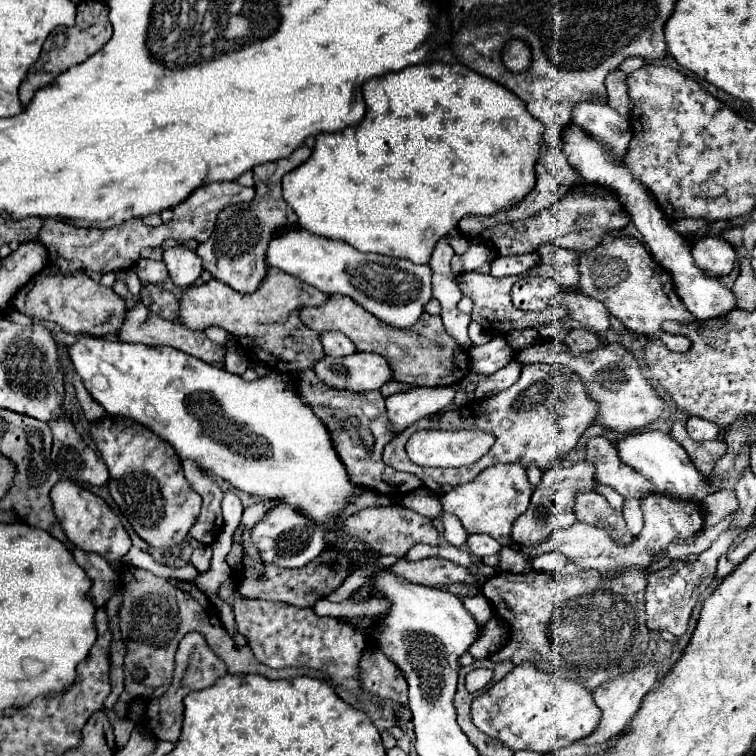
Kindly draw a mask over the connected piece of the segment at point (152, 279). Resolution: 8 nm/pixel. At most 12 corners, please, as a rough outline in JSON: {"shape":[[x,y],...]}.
{"shape":[[142,258],[134,270],[142,282],[168,276],[164,262]]}

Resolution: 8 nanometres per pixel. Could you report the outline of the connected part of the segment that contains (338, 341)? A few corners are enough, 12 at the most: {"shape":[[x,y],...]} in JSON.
{"shape":[[324,332],[324,352],[348,356],[356,352],[350,338],[342,332]]}

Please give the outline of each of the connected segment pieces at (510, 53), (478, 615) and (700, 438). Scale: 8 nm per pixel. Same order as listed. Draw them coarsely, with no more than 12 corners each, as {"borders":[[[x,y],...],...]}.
{"borders":[[[510,42],[502,62],[510,72],[524,72],[532,64],[524,42]],[[484,596],[462,598],[464,608],[484,626],[492,618],[492,604]],[[690,416],[686,432],[694,442],[714,440],[720,428],[708,420]]]}

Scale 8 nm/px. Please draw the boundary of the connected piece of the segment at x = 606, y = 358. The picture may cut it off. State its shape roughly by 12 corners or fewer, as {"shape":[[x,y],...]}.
{"shape":[[562,342],[520,350],[580,374],[600,406],[620,432],[656,422],[668,404],[636,356],[616,342],[574,358]]}

